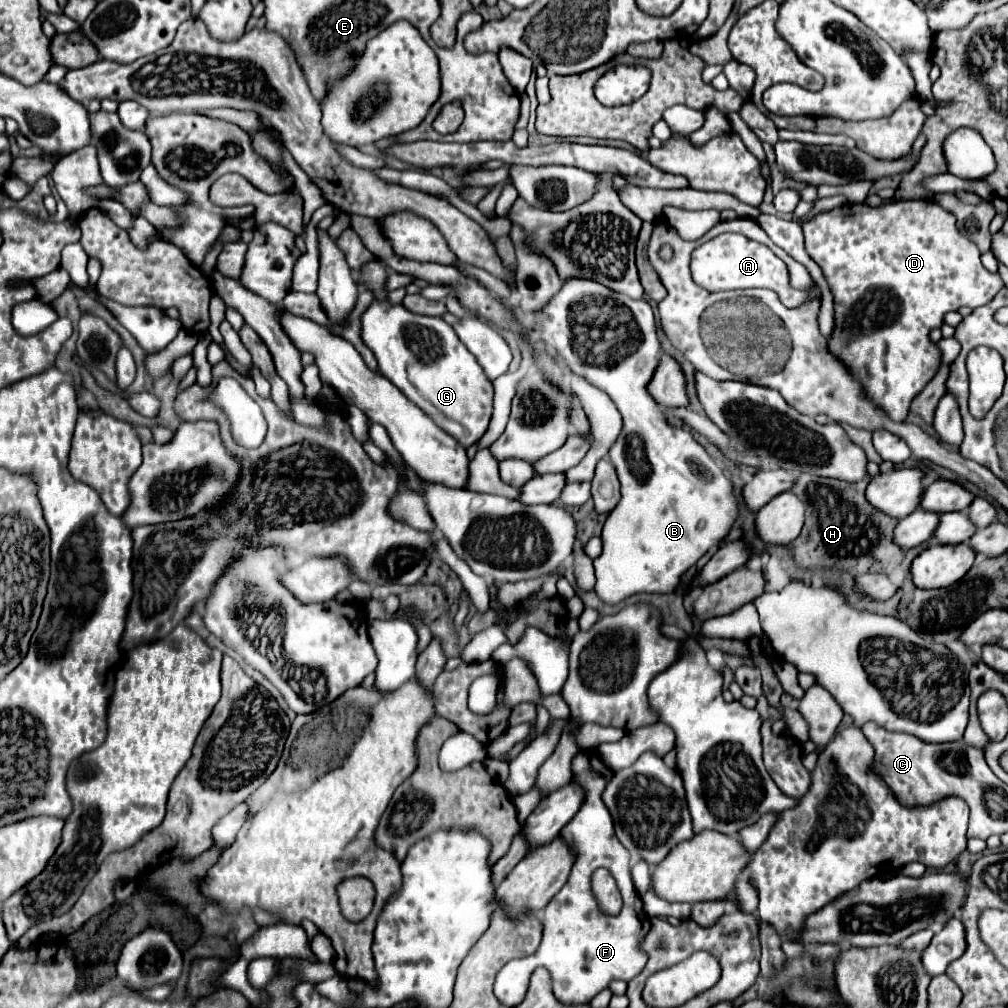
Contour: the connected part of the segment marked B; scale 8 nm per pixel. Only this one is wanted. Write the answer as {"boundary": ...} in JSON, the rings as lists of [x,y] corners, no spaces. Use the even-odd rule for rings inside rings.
{"boundary":[[[567,278],[559,294],[533,316],[533,330],[541,340],[565,358],[575,374],[607,392],[623,416],[623,430],[609,450],[609,460],[621,480],[621,500],[607,516],[601,534],[603,554],[593,562],[597,596],[605,604],[619,604],[637,592],[673,592],[683,574],[695,566],[703,554],[723,544],[737,520],[739,504],[723,468],[705,452],[689,430],[667,422],[667,416],[647,390],[661,356],[661,340],[649,302],[645,298],[635,300],[627,294],[607,290],[607,286],[599,286],[599,282],[591,282],[589,278]]]}

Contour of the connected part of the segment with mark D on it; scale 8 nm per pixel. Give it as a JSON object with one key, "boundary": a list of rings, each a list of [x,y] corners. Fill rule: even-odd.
{"boundary":[[[891,200],[881,206],[847,202],[805,222],[803,236],[809,256],[823,268],[835,296],[835,332],[827,342],[831,354],[847,364],[875,404],[893,420],[905,420],[911,400],[941,366],[941,350],[929,338],[929,332],[943,326],[947,312],[957,312],[961,306],[979,308],[991,302],[1005,286],[1001,276],[985,270],[979,260],[979,248],[957,232],[955,216],[933,200]]]}

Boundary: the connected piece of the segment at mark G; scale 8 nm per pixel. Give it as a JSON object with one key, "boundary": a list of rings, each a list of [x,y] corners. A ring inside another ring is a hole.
{"boundary":[[[373,258],[371,262],[365,262],[357,276],[357,286],[369,290],[375,298],[361,316],[363,342],[375,354],[379,362],[379,372],[399,390],[403,390],[403,394],[407,394],[407,398],[411,398],[411,402],[415,402],[439,428],[443,428],[447,434],[457,438],[463,448],[469,448],[485,434],[489,426],[489,418],[493,412],[493,386],[489,378],[485,376],[483,368],[477,364],[475,356],[461,344],[455,330],[447,322],[443,322],[443,318],[411,314],[403,304],[389,302],[385,284],[387,284],[387,266],[383,264],[383,260]]]}

